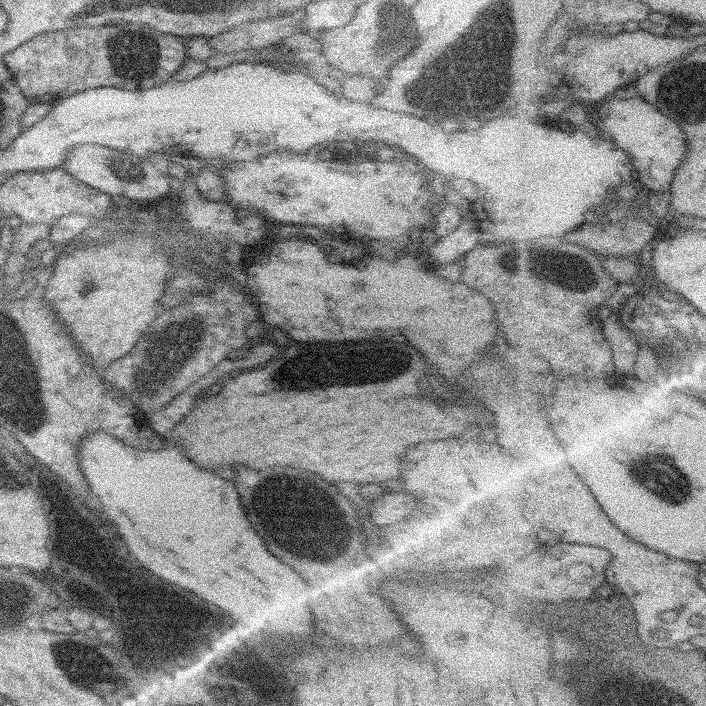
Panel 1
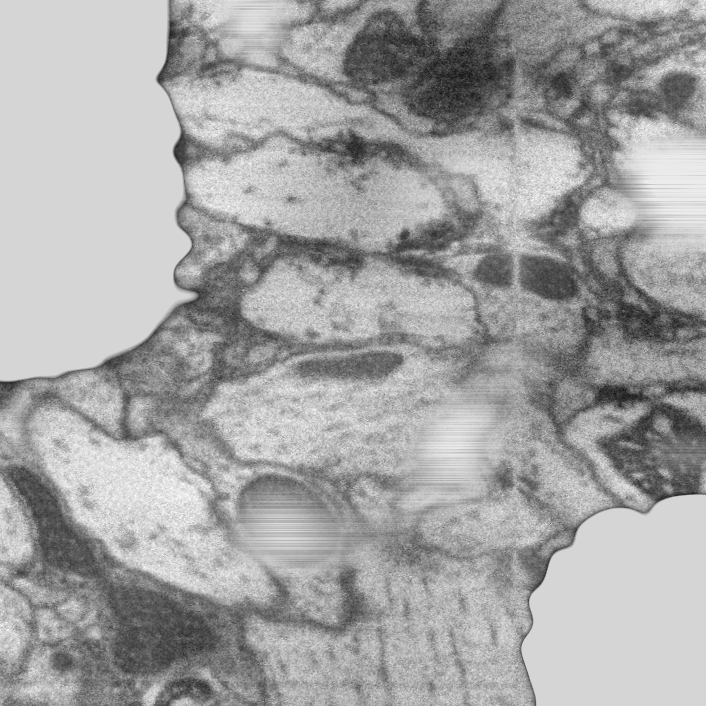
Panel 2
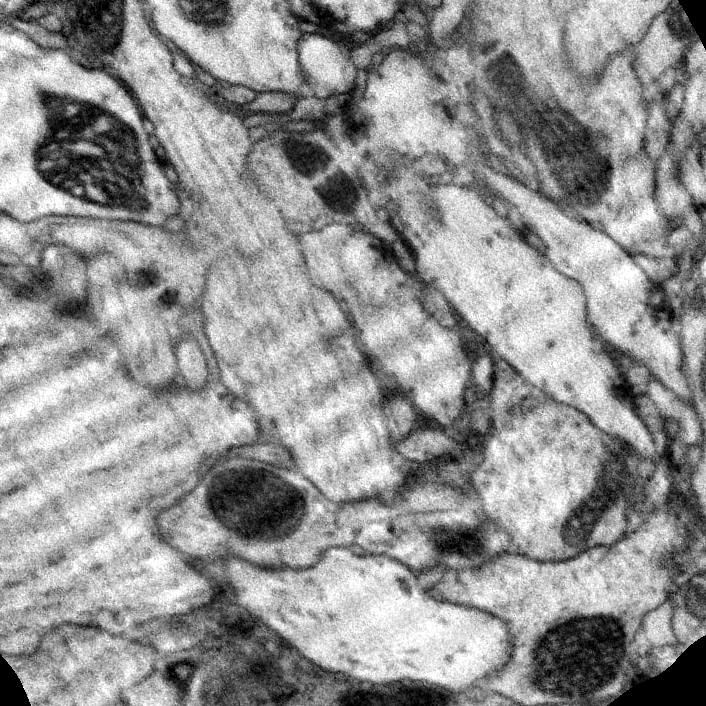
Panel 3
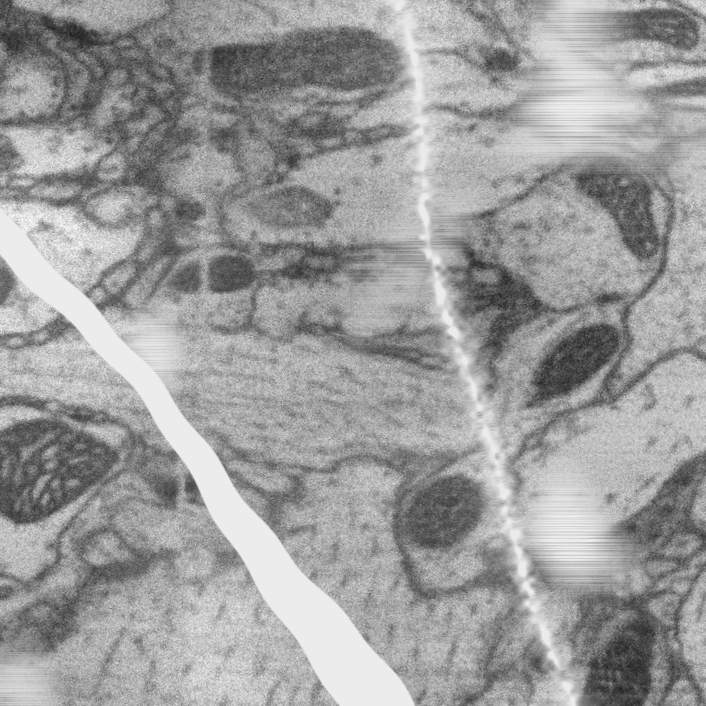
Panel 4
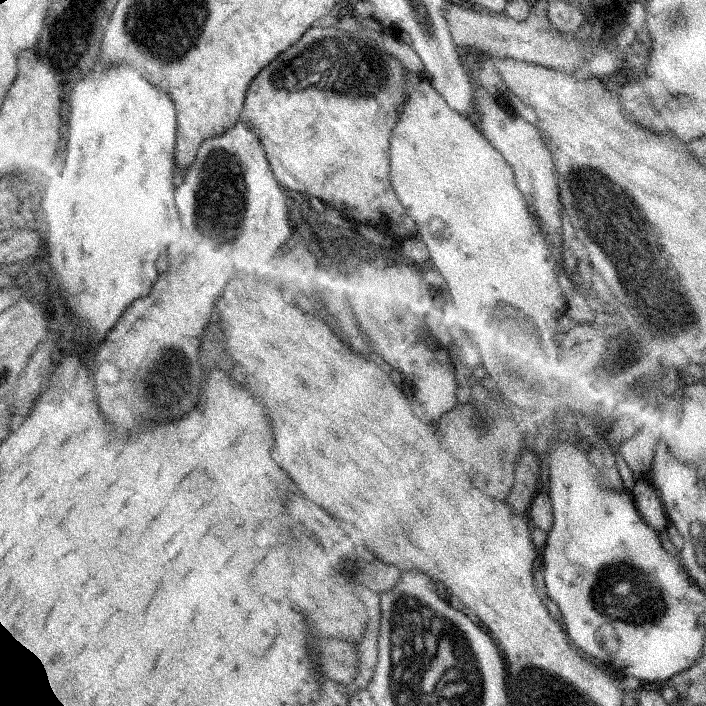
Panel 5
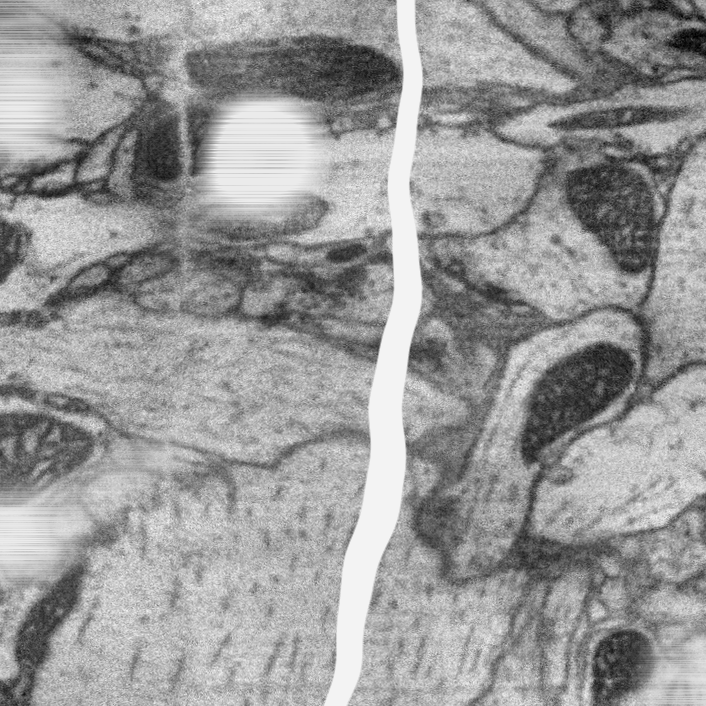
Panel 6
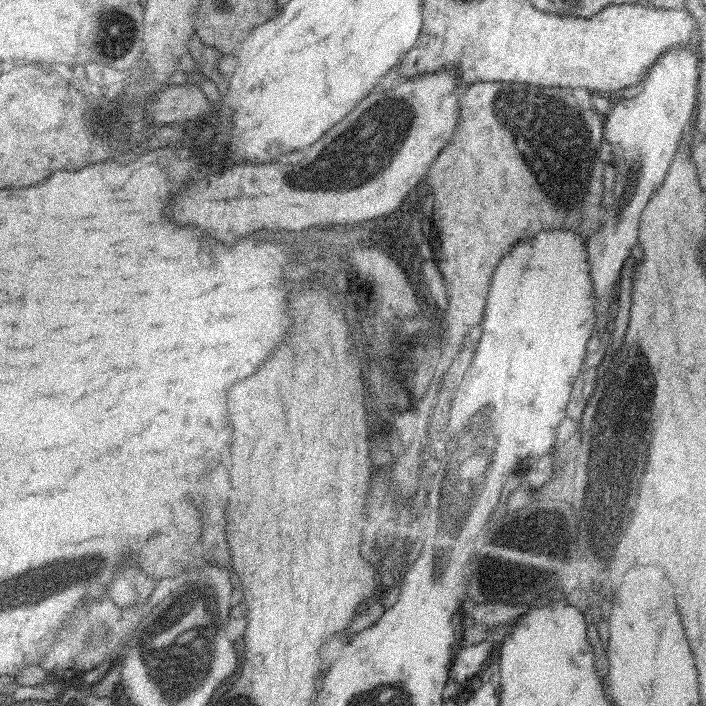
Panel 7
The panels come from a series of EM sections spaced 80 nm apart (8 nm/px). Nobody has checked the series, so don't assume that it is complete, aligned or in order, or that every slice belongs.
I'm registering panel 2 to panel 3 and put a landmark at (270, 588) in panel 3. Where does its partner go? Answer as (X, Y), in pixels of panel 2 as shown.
(207, 556)

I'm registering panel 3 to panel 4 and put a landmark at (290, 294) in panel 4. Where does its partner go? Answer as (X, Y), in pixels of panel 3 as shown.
(358, 257)

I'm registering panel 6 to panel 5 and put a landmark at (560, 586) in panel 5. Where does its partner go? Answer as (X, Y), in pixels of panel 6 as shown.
(19, 303)

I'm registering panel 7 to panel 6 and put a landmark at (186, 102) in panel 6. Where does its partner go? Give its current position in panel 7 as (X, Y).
(563, 562)

